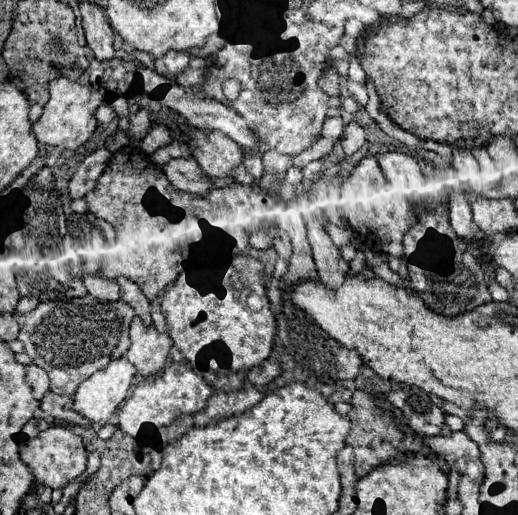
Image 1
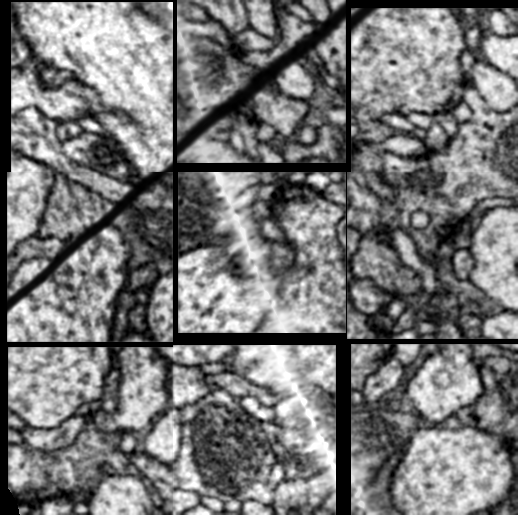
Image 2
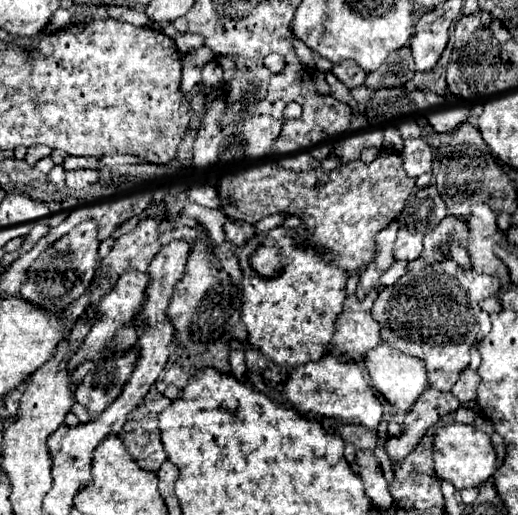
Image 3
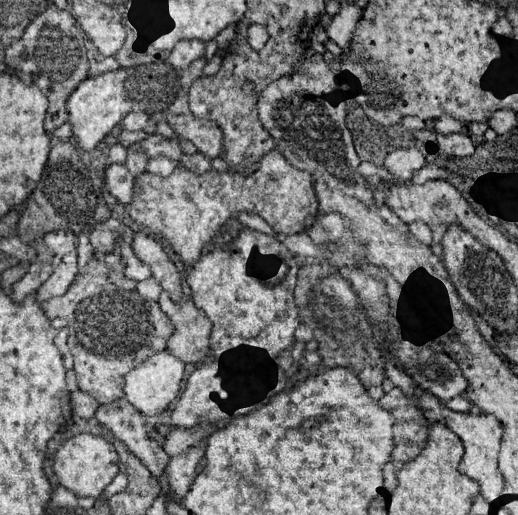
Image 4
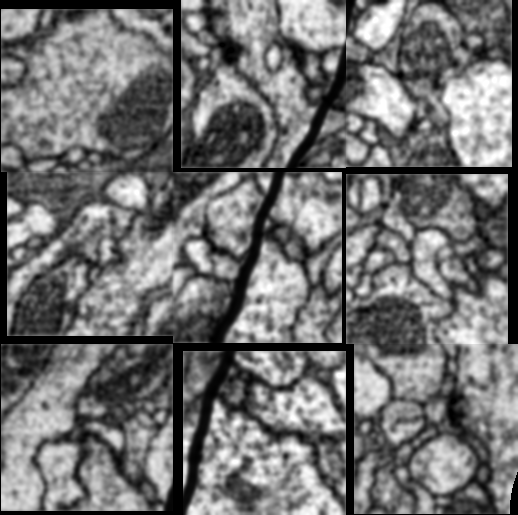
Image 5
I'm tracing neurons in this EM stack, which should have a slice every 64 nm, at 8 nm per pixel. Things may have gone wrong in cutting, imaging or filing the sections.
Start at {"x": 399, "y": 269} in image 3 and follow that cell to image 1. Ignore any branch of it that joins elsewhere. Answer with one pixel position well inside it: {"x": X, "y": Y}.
{"x": 100, "y": 289}

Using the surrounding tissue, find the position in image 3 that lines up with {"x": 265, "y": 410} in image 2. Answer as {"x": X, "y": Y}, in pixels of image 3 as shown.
{"x": 401, "y": 261}

